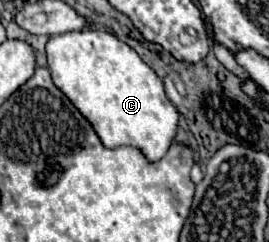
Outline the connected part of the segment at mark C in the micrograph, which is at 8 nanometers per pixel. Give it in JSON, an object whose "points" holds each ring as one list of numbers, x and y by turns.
{"points":[[79,30,51,36,45,54,53,84,93,124,107,148,135,146,151,162,165,156,175,142,179,112,165,96,161,78,131,46,105,30]]}

